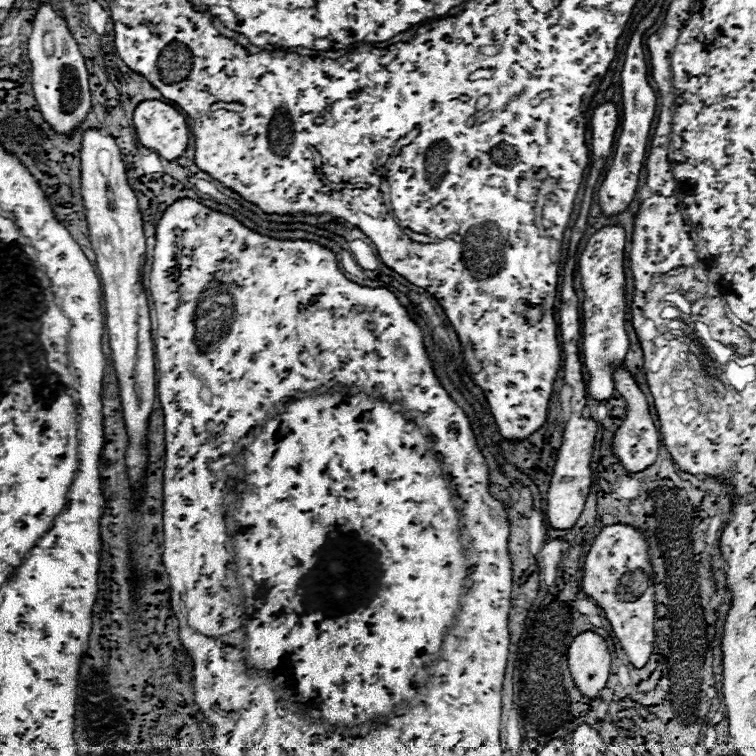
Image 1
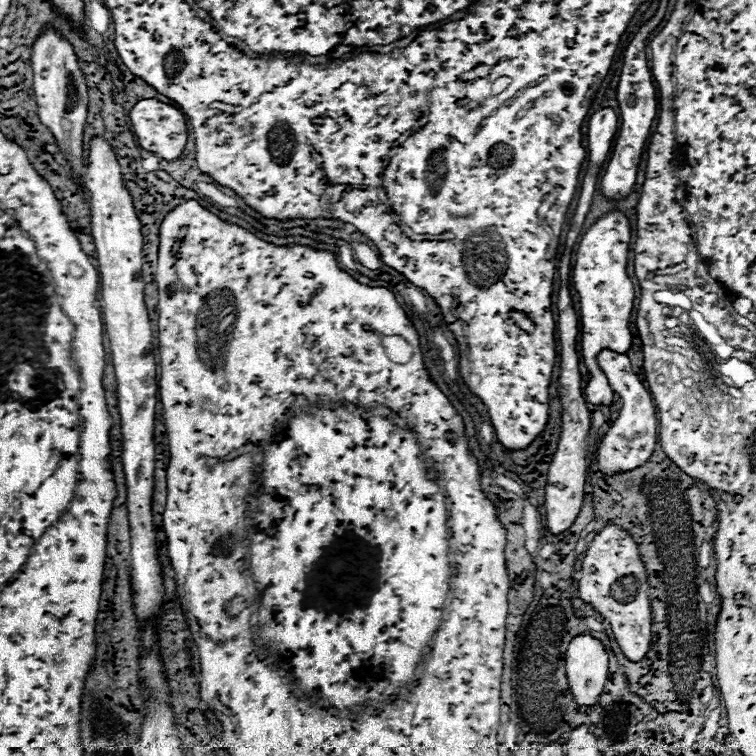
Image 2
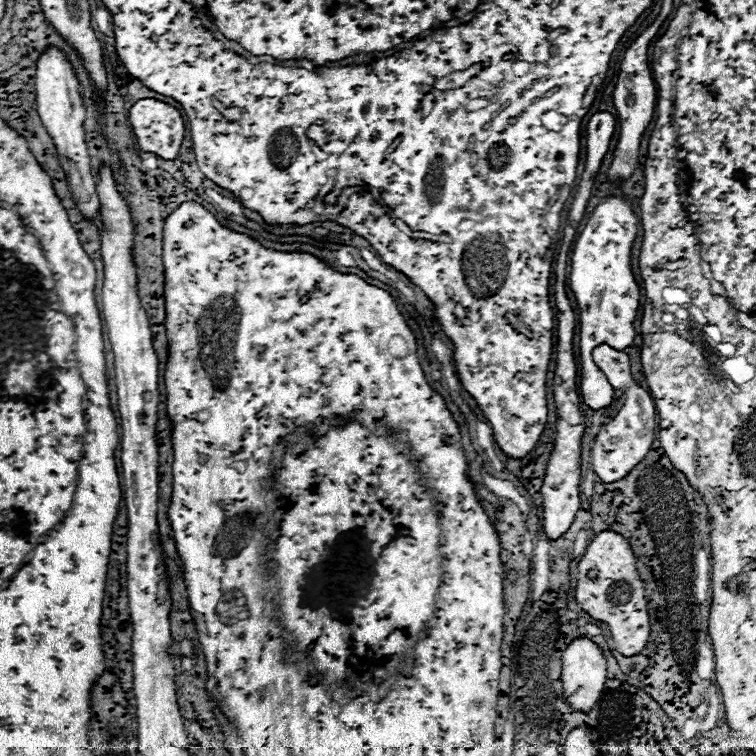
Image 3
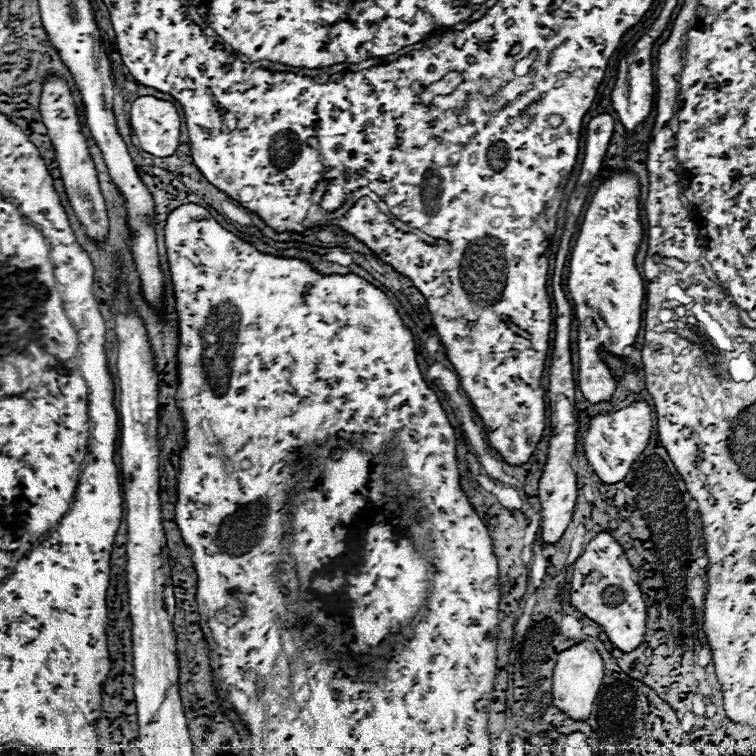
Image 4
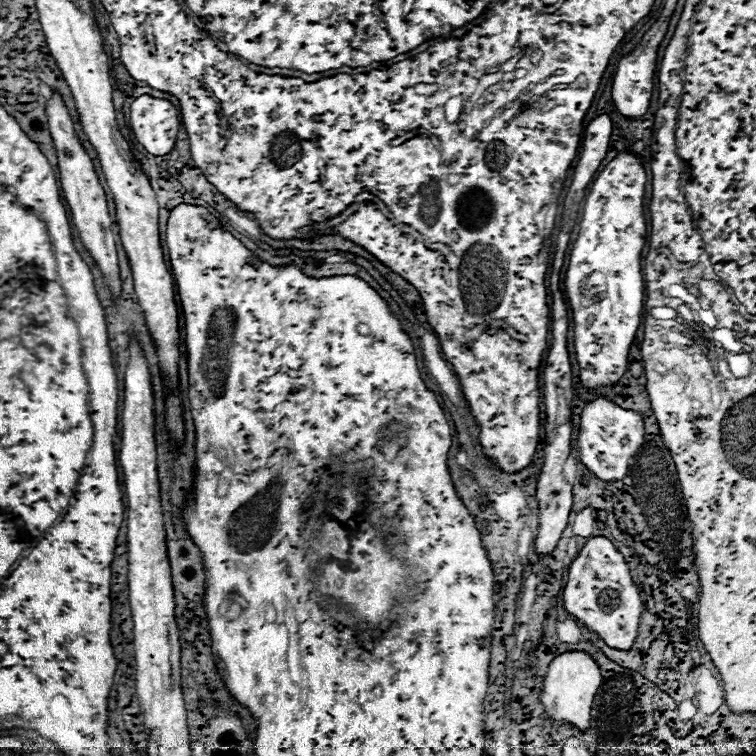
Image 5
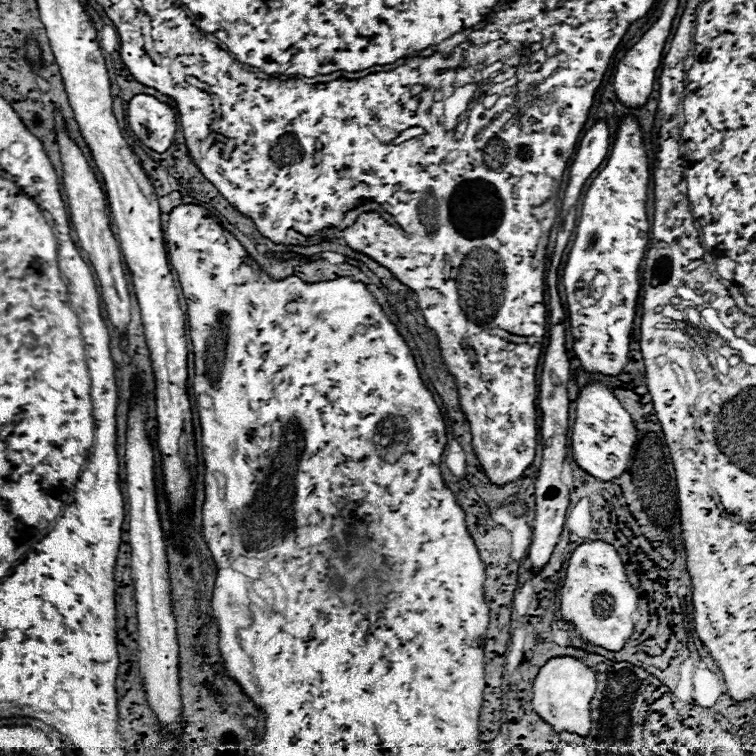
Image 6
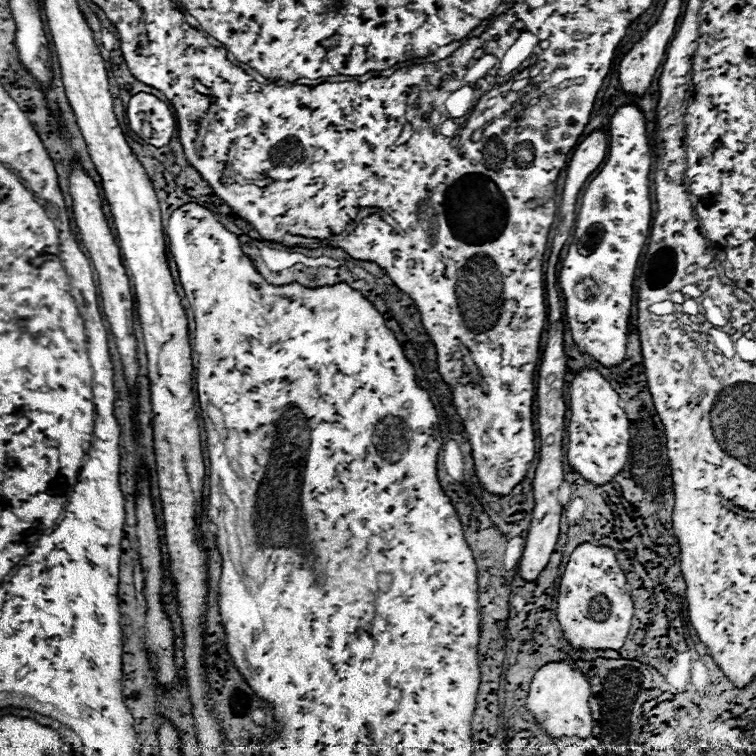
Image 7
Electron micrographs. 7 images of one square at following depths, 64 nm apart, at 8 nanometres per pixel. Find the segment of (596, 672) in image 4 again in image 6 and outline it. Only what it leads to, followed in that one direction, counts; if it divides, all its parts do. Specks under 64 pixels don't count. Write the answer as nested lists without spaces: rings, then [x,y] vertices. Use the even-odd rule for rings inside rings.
[[[570,656],[548,660],[532,684],[532,708],[534,712],[554,728],[554,732],[574,732],[578,736],[588,736],[592,728],[590,720],[590,700],[596,692],[596,674],[584,662]]]

